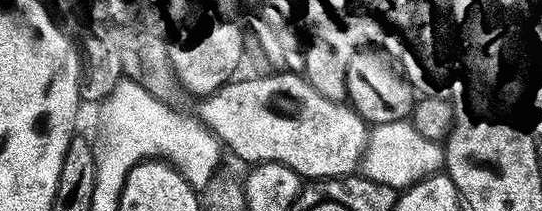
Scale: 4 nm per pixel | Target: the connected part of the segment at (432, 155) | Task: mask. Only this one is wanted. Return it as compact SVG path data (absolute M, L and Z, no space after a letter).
M386 121L376 124L369 132L363 156L363 175L382 187L408 189L421 179L438 174L444 165L444 146L436 139L423 137L423 133L414 129L412 122Z

